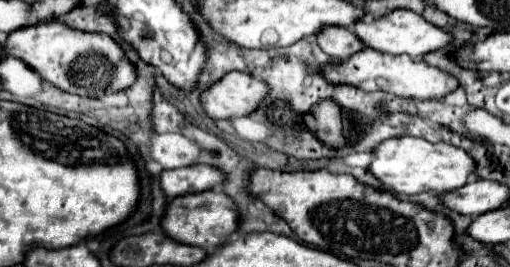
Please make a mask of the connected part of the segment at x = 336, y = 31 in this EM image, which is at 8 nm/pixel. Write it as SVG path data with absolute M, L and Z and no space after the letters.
M326 27L322 35L316 35L316 39L318 47L334 59L348 59L362 49L358 37L352 33L352 29L346 27Z

